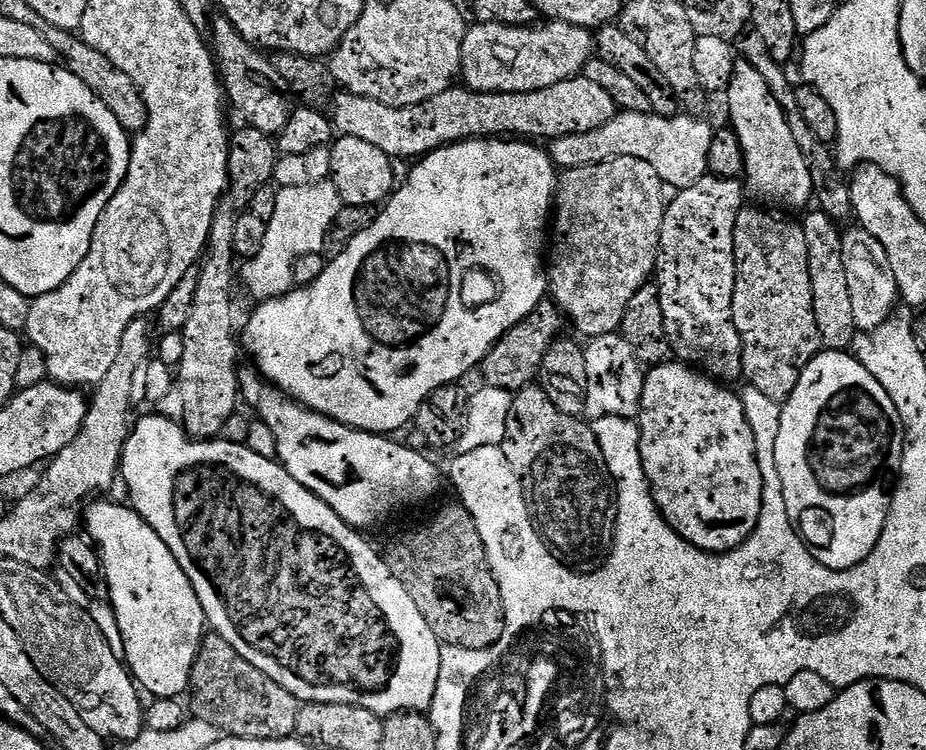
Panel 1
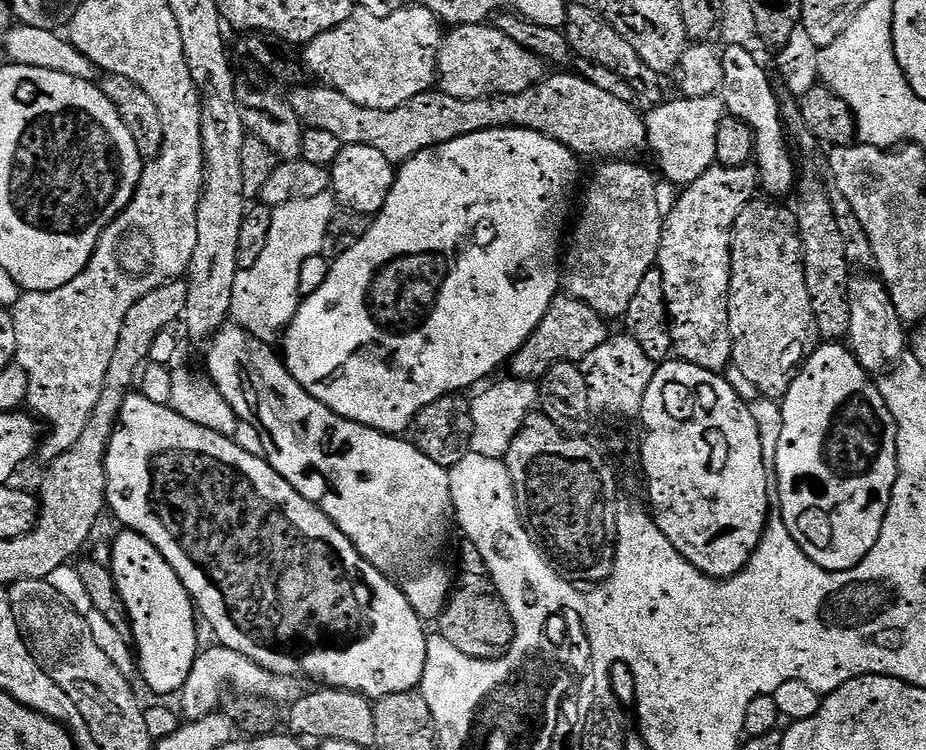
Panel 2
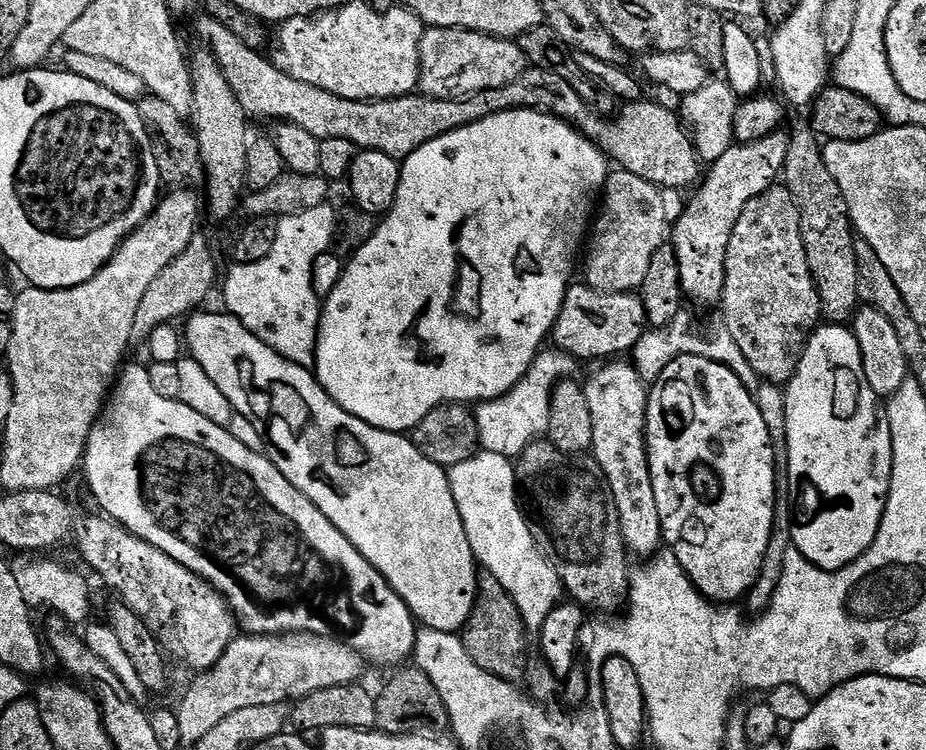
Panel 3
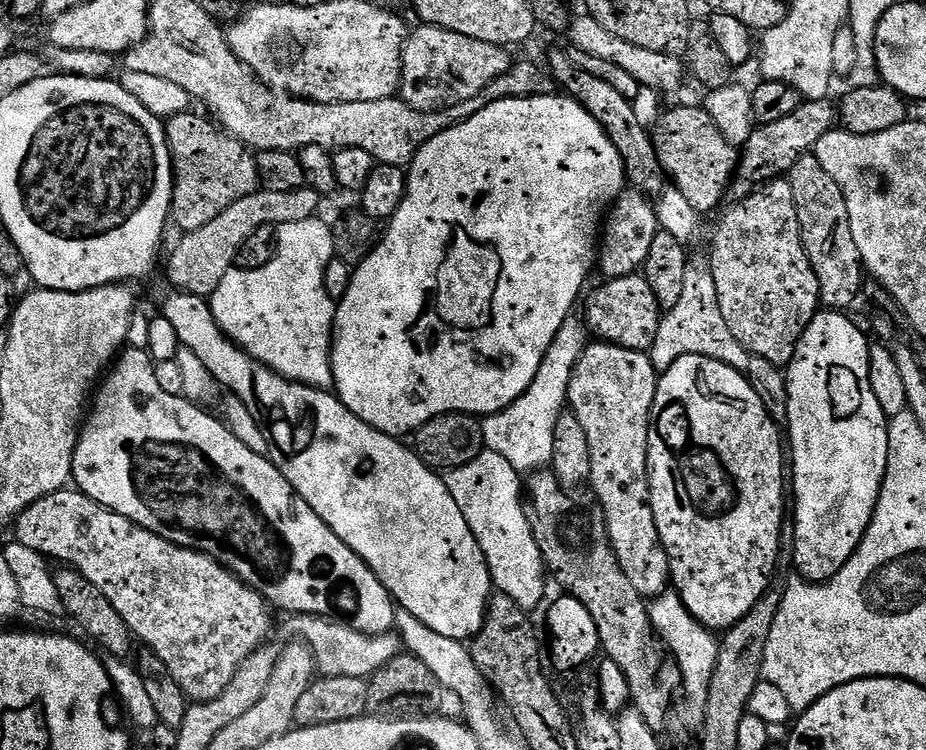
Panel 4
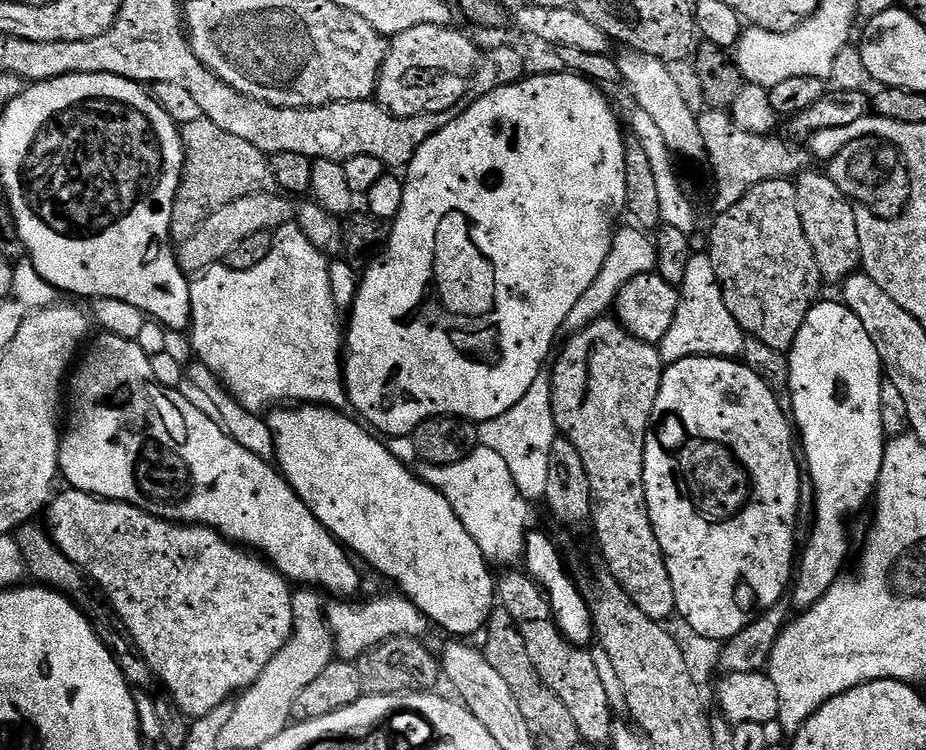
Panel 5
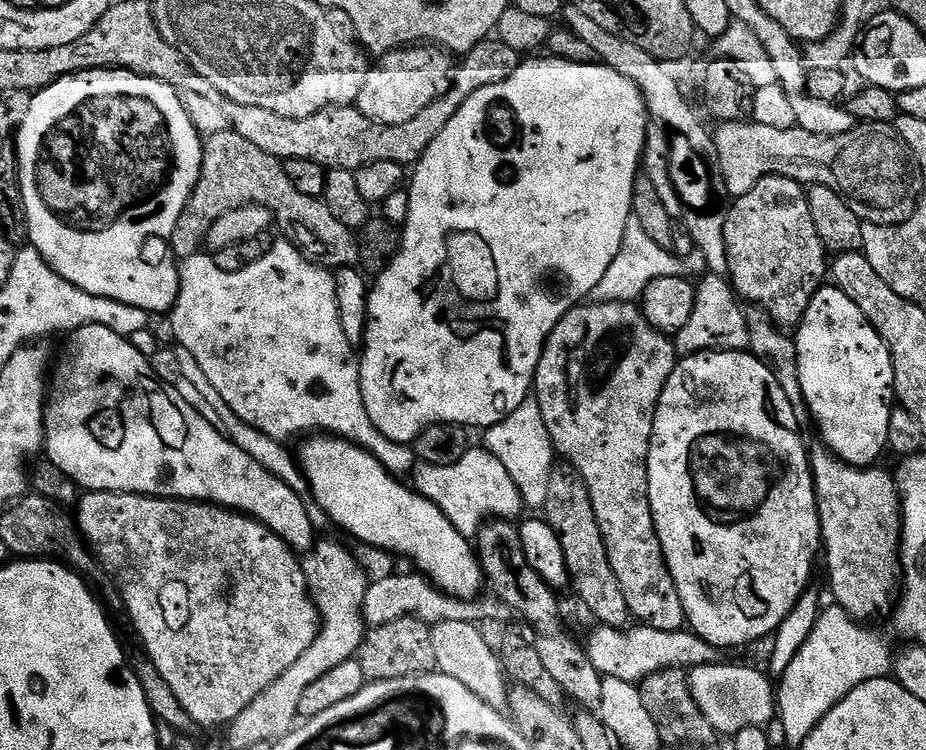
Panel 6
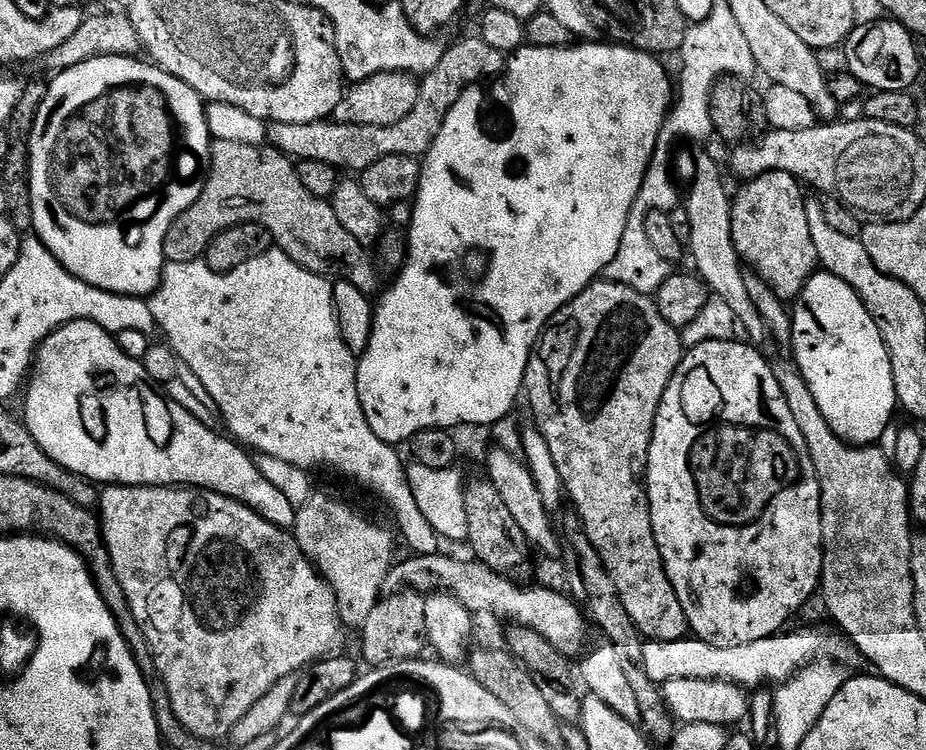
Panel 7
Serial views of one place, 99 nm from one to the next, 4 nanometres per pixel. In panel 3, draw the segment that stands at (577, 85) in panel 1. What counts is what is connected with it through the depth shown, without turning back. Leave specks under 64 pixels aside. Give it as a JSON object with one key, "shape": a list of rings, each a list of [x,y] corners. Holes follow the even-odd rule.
{"shape":[[[204,18],[200,24],[200,36],[212,47],[210,55],[224,71],[226,82],[230,90],[234,90],[245,116],[253,121],[268,120],[302,126],[306,134],[314,134],[319,141],[346,138],[354,142],[357,149],[381,151],[403,162],[409,154],[418,150],[418,146],[434,142],[434,138],[442,138],[442,134],[450,134],[499,112],[529,108],[556,116],[579,128],[613,165],[630,174],[638,174],[638,178],[646,178],[646,182],[661,190],[691,189],[702,176],[702,161],[696,145],[673,109],[671,112],[660,104],[651,104],[647,98],[641,98],[625,103],[613,118],[605,118],[574,94],[574,86],[570,86],[570,82],[558,78],[558,74],[550,70],[529,67],[514,82],[494,90],[482,90],[464,100],[439,100],[423,94],[409,94],[393,100],[347,100],[338,98],[338,94],[318,90],[318,86],[298,82],[298,78],[290,78],[290,74],[278,70],[263,51],[246,46],[246,42],[241,42],[234,30],[226,30],[222,22]]]}

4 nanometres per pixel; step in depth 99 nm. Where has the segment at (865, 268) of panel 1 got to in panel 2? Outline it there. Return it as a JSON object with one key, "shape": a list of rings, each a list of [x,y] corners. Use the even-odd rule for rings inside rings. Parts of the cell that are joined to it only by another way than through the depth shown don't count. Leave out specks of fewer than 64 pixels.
{"shape":[[[856,274],[848,281],[850,302],[850,330],[847,334],[849,349],[856,361],[869,374],[883,373],[899,363],[905,353],[908,336],[906,326],[894,308],[894,302],[882,280],[872,274]]]}

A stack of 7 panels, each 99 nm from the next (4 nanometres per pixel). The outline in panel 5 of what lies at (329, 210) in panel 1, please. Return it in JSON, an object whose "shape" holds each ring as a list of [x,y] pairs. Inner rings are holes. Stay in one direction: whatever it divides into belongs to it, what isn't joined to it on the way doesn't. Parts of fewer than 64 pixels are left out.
{"shape":[[[293,222],[275,229],[272,237],[272,249],[270,254],[266,254],[266,262],[258,262],[258,266],[254,266],[254,270],[242,270],[241,272],[230,270],[227,263],[221,262],[215,264],[213,268],[199,273],[191,281],[192,323],[190,337],[192,336],[192,348],[196,351],[195,359],[199,363],[205,364],[219,378],[220,383],[227,388],[229,394],[236,397],[237,402],[246,410],[260,414],[273,406],[287,404],[292,406],[318,404],[326,408],[340,410],[348,404],[348,389],[344,382],[344,369],[342,367],[342,320],[340,324],[341,313],[334,306],[334,294],[330,294],[329,263],[329,257],[316,249],[314,242],[310,242],[310,238],[300,228],[299,223]]]}

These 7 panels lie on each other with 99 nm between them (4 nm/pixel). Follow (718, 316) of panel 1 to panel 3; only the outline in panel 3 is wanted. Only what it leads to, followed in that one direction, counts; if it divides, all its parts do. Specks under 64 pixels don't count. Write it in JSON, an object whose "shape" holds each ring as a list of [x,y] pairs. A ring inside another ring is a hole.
{"shape":[[[777,130],[766,138],[758,138],[758,142],[733,143],[722,158],[711,161],[709,168],[712,169],[709,172],[707,169],[706,175],[691,193],[692,201],[677,218],[676,229],[670,232],[671,246],[678,256],[682,290],[689,301],[719,305],[724,289],[726,246],[730,244],[734,222],[738,222],[738,214],[742,214],[746,202],[758,198],[758,194],[770,190],[781,179],[787,145],[788,132]]]}

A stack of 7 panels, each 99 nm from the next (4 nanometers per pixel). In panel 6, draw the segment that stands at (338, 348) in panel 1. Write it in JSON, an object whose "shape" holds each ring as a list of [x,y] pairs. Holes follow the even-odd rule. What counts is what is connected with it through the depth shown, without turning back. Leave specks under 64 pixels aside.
{"shape":[[[555,58],[543,59],[525,59],[516,67],[514,74],[510,74],[505,80],[500,80],[497,84],[487,84],[478,90],[474,90],[464,99],[462,106],[450,118],[450,122],[446,122],[443,130],[432,139],[430,146],[421,154],[420,159],[416,161],[414,167],[411,169],[410,183],[406,188],[409,212],[408,217],[402,225],[400,248],[397,249],[395,256],[389,261],[388,265],[375,277],[376,284],[374,280],[374,283],[371,285],[368,293],[367,324],[364,327],[364,336],[362,339],[364,353],[359,353],[358,356],[360,366],[360,394],[366,408],[366,414],[370,416],[370,422],[374,422],[376,429],[386,438],[390,438],[393,444],[411,445],[412,441],[416,439],[416,435],[422,429],[428,428],[432,424],[459,424],[461,426],[467,426],[469,429],[480,428],[479,430],[487,430],[493,428],[498,422],[502,422],[510,414],[514,414],[514,410],[518,410],[518,406],[522,406],[522,402],[529,399],[530,393],[533,391],[536,367],[540,361],[544,344],[548,340],[550,333],[554,330],[554,326],[558,326],[560,319],[571,308],[577,307],[585,298],[591,297],[594,286],[602,280],[602,274],[606,272],[610,266],[610,262],[616,257],[628,221],[632,219],[633,186],[636,184],[638,173],[642,168],[644,145],[650,127],[650,117],[648,115],[648,107],[644,101],[644,95],[640,93],[638,86],[634,82],[630,82],[630,78],[618,74],[618,70],[607,68],[602,63],[579,64],[578,62],[566,62],[565,60],[557,60]]]}

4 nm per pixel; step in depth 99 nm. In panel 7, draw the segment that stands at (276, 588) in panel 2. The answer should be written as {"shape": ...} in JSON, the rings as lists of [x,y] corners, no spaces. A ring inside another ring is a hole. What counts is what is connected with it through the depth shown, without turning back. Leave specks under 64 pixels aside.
{"shape":[[[75,320],[51,332],[34,357],[34,372],[37,376],[27,381],[23,393],[22,420],[28,425],[34,442],[38,442],[54,462],[66,466],[66,470],[86,477],[97,486],[138,484],[203,488],[205,492],[217,492],[245,504],[274,526],[295,529],[297,508],[290,506],[286,494],[279,492],[265,473],[259,472],[255,459],[235,439],[219,436],[216,428],[207,428],[178,402],[169,400],[148,379],[143,363],[128,356],[117,337],[94,321]]]}

